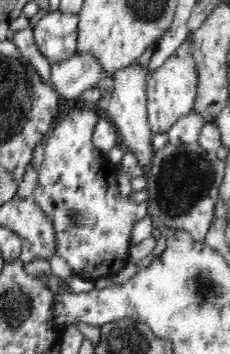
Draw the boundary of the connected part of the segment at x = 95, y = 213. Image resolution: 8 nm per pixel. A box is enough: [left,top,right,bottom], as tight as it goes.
[32,103,148,280]

